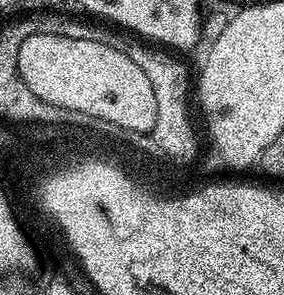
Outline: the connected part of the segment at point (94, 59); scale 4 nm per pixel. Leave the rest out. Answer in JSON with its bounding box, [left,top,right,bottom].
[18,34,155,133]

